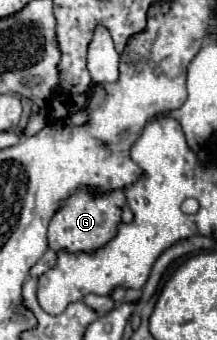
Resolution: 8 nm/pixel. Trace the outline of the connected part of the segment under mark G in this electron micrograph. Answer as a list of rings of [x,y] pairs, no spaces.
[[[80,189],[62,201],[58,213],[52,217],[48,227],[48,243],[60,253],[94,253],[104,247],[118,231],[122,207],[126,203],[126,195],[122,191],[110,191],[104,195],[92,195],[88,189]]]

